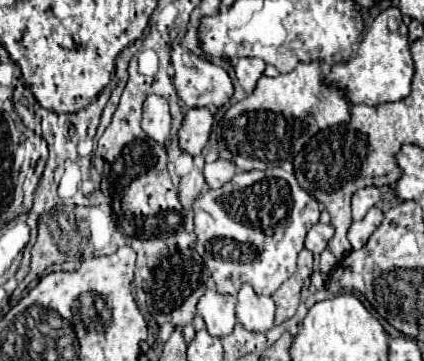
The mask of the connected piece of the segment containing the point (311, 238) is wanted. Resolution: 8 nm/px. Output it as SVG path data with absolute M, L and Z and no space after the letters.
M316 223L308 235L306 235L306 249L312 253L322 253L328 247L328 241L334 237L334 229L332 225L324 225L324 223Z

